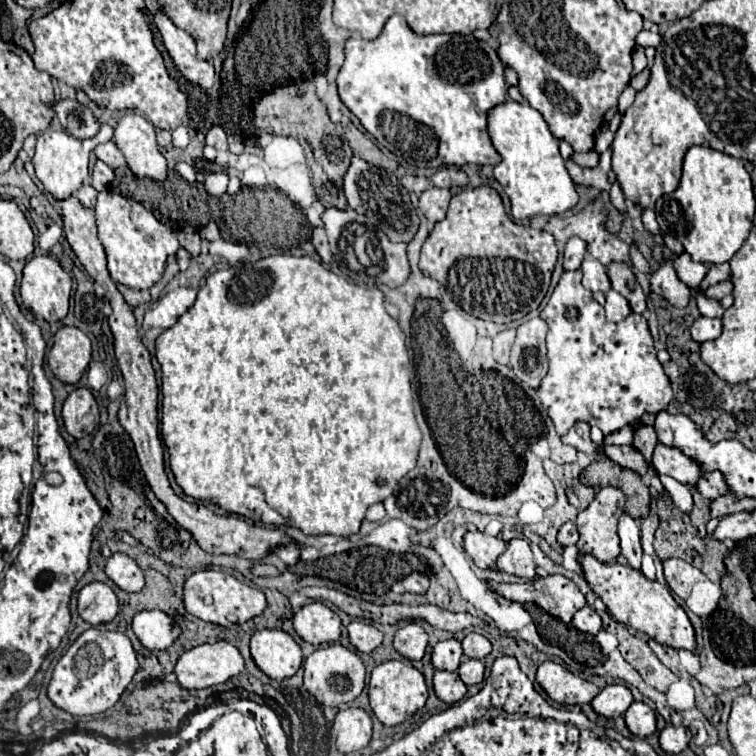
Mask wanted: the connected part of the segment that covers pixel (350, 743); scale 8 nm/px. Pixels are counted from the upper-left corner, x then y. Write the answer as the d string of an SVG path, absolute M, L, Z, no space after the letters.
M340 706L334 720L334 730L338 736L336 744L342 754L358 752L370 742L373 732L372 720L362 708Z

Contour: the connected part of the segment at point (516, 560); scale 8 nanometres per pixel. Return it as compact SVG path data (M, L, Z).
M514 538L508 542L506 552L498 558L498 570L506 574L532 580L536 576L536 562L530 550L530 544L524 538Z

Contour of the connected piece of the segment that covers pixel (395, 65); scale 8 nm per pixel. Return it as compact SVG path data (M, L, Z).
M398 14L390 16L388 22L384 24L384 30L378 38L374 40L364 40L360 36L352 36L346 40L346 46L344 46L344 64L338 72L338 94L340 94L340 100L348 106L348 110L360 120L360 124L366 128L368 134L372 134L384 148L388 148L394 156L400 156L404 158L408 164L414 164L418 168L440 168L440 166L464 166L464 164L496 164L500 162L500 154L496 154L492 142L490 142L490 136L488 136L488 130L486 130L486 112L500 104L500 102L506 102L506 90L508 90L508 84L504 80L504 66L496 54L494 48L490 48L486 42L482 40L476 40L472 34L470 36L460 36L460 34L430 34L430 36L420 36L416 32L410 30L408 22L404 18L400 18Z

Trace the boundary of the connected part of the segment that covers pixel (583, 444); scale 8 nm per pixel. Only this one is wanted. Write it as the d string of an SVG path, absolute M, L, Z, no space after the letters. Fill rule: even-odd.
M576 422L576 424L570 428L570 432L568 432L566 436L562 436L562 442L574 446L576 450L580 450L580 452L584 452L584 454L594 456L594 460L606 458L606 454L604 454L604 450L602 450L602 444L592 442L592 438L590 438L590 424L588 424L588 422Z

